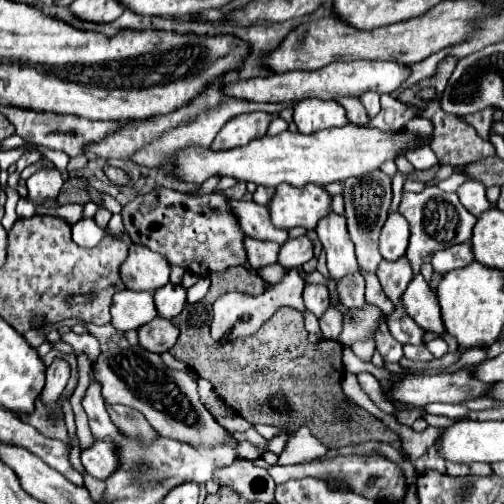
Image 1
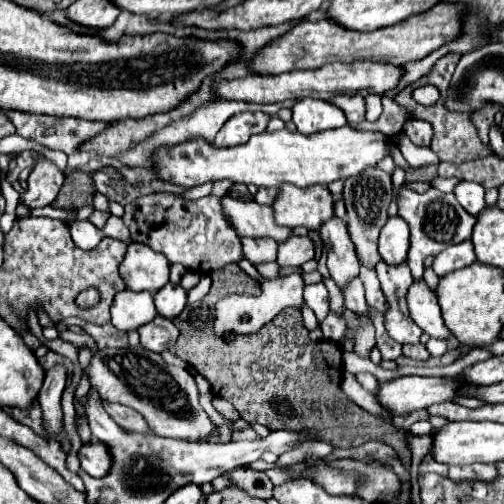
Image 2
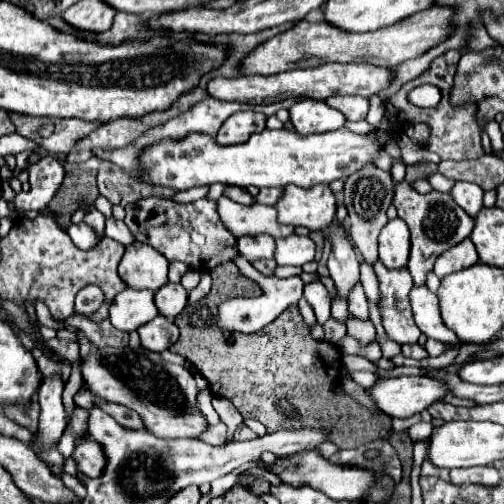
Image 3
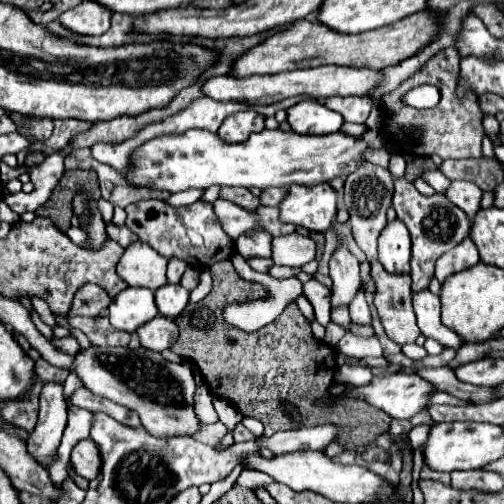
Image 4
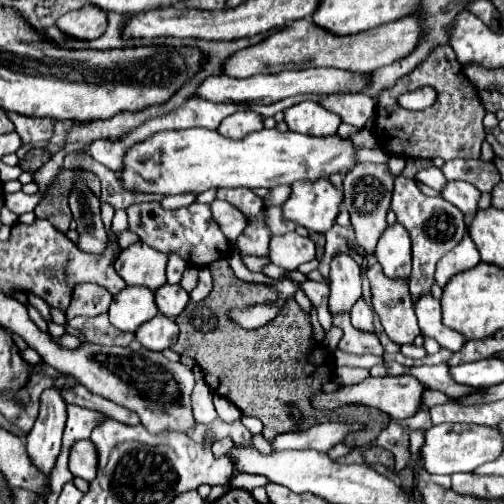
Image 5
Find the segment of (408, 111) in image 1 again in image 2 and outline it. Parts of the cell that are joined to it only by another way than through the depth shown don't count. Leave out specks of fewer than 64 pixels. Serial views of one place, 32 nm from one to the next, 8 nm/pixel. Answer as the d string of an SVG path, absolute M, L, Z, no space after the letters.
M382 98L382 104L384 104L384 112L380 116L378 122L368 122L364 120L361 123L350 123L347 125L356 130L365 130L365 131L378 131L384 132L386 136L396 136L402 132L402 126L404 122L410 118L410 114L398 106L392 98Z

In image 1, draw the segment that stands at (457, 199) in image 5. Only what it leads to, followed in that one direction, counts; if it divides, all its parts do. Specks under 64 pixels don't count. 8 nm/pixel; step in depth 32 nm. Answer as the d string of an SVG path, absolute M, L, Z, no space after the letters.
M470 180L468 184L462 184L458 190L456 190L462 206L472 212L474 216L480 216L482 212L486 212L488 208L492 208L492 204L486 200L486 188L476 182L476 180Z

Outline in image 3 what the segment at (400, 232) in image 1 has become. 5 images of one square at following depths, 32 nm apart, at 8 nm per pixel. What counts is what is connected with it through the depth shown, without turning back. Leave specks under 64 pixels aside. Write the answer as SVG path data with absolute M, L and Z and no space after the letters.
M390 220L378 238L378 254L380 262L390 268L408 268L408 252L410 252L410 232L404 220Z

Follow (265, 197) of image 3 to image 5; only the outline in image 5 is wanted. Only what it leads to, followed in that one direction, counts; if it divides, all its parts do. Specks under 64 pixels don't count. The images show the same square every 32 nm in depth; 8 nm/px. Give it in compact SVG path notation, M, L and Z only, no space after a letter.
M284 186L284 188L274 188L266 198L264 198L264 206L282 206L284 200L288 200L290 196L290 186Z

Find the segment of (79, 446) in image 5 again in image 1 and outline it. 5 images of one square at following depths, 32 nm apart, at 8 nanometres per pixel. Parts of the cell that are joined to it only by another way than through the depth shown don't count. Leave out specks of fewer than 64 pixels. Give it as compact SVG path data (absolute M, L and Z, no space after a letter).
M96 440L90 448L80 452L80 460L84 470L94 476L94 478L108 478L116 466L118 466L118 456L116 456L116 446L112 446L108 440Z

